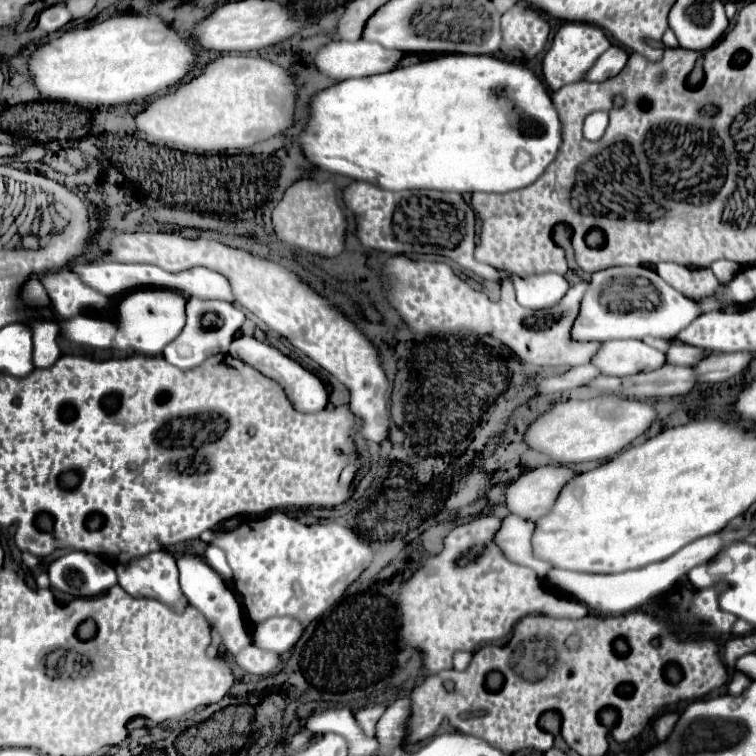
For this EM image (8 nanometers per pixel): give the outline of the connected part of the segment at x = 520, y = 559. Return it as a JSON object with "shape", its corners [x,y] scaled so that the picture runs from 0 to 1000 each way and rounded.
{"shape":[[[672,681],[664,692],[664,700],[656,705],[656,721],[669,731],[669,737],[685,747],[696,747],[709,753],[712,758],[722,758],[728,750],[728,745],[712,739],[704,731],[704,705],[706,705],[709,692],[690,687],[685,681]]]}

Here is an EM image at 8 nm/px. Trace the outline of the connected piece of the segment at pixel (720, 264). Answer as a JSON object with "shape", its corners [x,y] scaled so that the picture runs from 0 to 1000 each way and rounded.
{"shape":[[[944,345],[939,356],[950,366],[950,372],[958,372],[958,369],[966,369],[976,358],[976,351],[971,345]]]}

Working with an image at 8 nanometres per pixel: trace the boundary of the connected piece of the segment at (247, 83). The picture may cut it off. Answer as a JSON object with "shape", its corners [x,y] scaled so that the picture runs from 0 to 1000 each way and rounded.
{"shape":[[[294,73],[280,81],[267,99],[198,134],[196,142],[180,152],[180,165],[204,187],[214,187],[238,200],[325,197],[386,168],[392,134],[394,115],[384,91],[347,75]]]}

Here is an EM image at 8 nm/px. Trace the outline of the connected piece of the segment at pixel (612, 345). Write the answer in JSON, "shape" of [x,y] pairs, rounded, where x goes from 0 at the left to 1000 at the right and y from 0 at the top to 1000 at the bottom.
{"shape":[[[844,448],[799,451],[783,480],[796,496],[839,496],[847,491],[865,491],[881,480],[881,470]]]}

